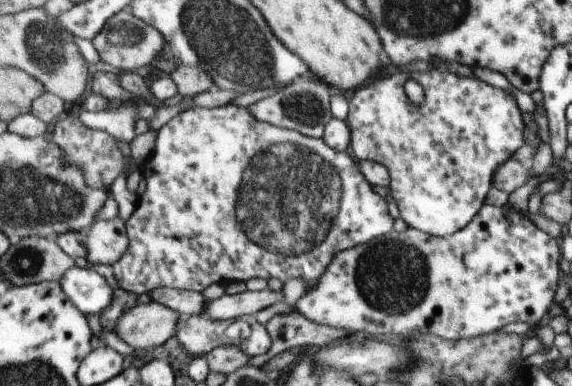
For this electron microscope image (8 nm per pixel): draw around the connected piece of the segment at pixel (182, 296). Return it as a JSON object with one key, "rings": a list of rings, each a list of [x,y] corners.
{"rings":[[[159,288],[150,293],[153,302],[167,306],[182,316],[199,315],[206,309],[206,299],[199,292]]]}

